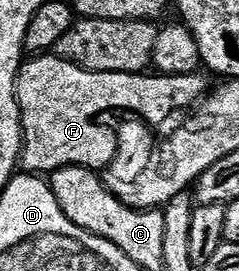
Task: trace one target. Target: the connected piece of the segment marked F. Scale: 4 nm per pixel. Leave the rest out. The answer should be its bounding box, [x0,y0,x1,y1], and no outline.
[17,55,206,175]

